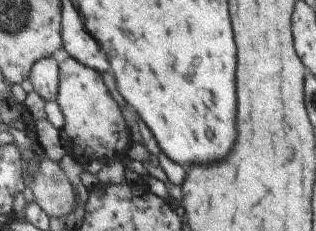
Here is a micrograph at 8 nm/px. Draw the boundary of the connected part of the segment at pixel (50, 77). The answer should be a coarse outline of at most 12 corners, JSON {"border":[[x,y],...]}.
{"border":[[40,58],[28,74],[33,92],[44,102],[57,96],[58,65]]}

